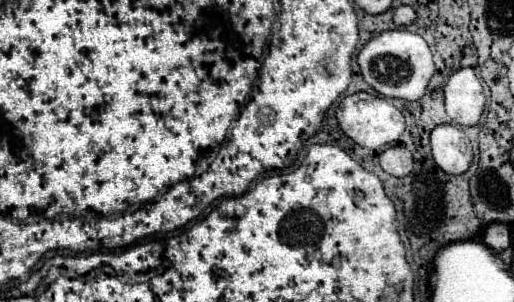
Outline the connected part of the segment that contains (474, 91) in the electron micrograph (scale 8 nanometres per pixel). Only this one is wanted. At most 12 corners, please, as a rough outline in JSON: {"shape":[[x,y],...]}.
{"shape":[[473,68],[445,86],[445,110],[455,124],[481,120],[485,94]]}

